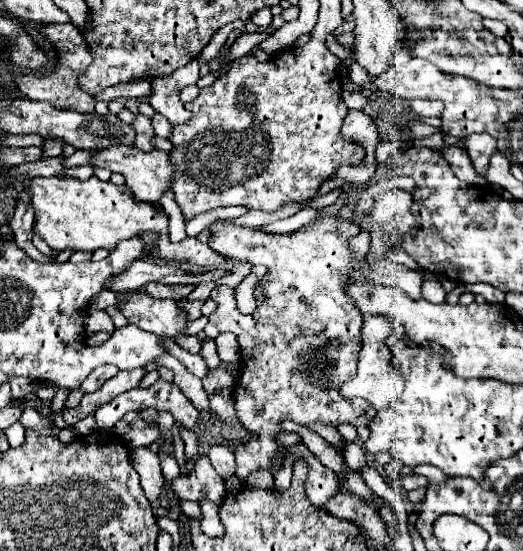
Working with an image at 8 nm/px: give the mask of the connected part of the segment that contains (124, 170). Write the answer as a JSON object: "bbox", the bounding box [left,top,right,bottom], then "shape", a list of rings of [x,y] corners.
{"bbox":[94,146,172,202],"shape":[[[112,146],[102,152],[94,152],[94,166],[102,166],[122,174],[126,178],[126,186],[134,192],[138,200],[144,202],[158,202],[164,196],[164,192],[172,188],[172,164],[164,150],[142,152],[130,146]]]}

